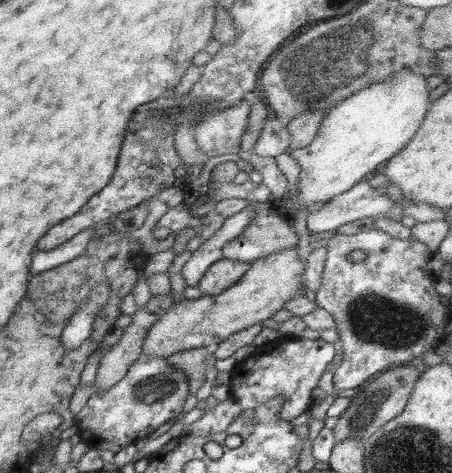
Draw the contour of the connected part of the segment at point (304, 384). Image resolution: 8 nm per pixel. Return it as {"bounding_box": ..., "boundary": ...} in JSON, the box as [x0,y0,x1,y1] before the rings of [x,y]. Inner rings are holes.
{"bounding_box":[228,337,334,420],"boundary":[[[319,337],[313,340],[277,338],[237,366],[228,382],[229,396],[242,411],[257,408],[268,400],[276,399],[276,396],[282,396],[284,399],[279,400],[278,414],[283,420],[293,420],[313,406],[311,390],[316,387],[317,380],[333,360],[334,354],[332,343]]]}

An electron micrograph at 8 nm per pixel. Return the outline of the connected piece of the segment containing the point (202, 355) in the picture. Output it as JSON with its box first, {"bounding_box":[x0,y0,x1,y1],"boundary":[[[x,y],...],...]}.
{"bounding_box":[167,347,211,395],"boundary":[[[211,347],[190,348],[170,354],[167,362],[179,369],[187,377],[188,392],[195,395],[195,391],[205,382],[207,372],[207,355]]]}

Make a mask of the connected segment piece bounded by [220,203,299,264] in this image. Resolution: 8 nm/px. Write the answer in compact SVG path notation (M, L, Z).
M257 203L253 219L241 230L241 234L221 248L221 258L251 264L287 246L298 244L299 238L290 221L284 222L275 208Z

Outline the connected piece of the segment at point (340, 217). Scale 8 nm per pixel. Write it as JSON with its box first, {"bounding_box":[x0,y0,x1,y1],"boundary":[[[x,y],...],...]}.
{"bounding_box":[306,180,393,234],"boundary":[[[361,180],[331,201],[322,203],[317,212],[307,214],[306,228],[313,234],[335,232],[340,226],[361,218],[383,217],[391,206],[393,202],[387,196],[378,194],[367,181]]]}

